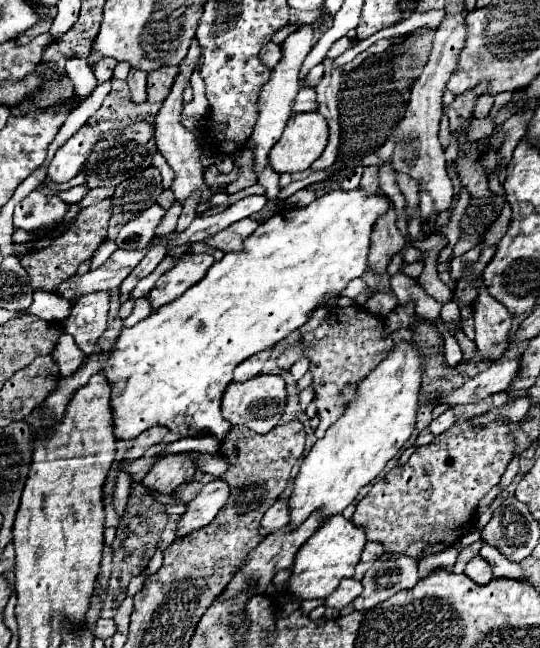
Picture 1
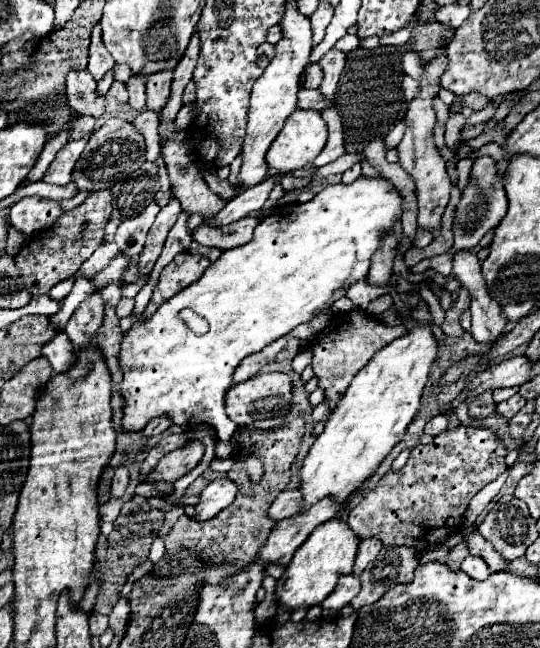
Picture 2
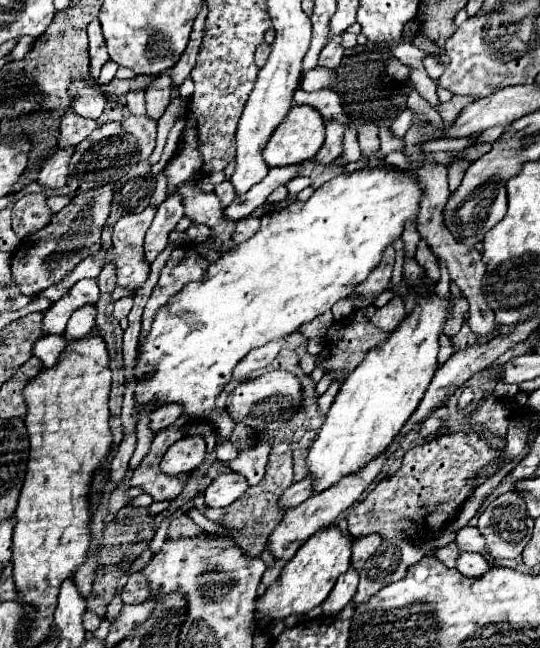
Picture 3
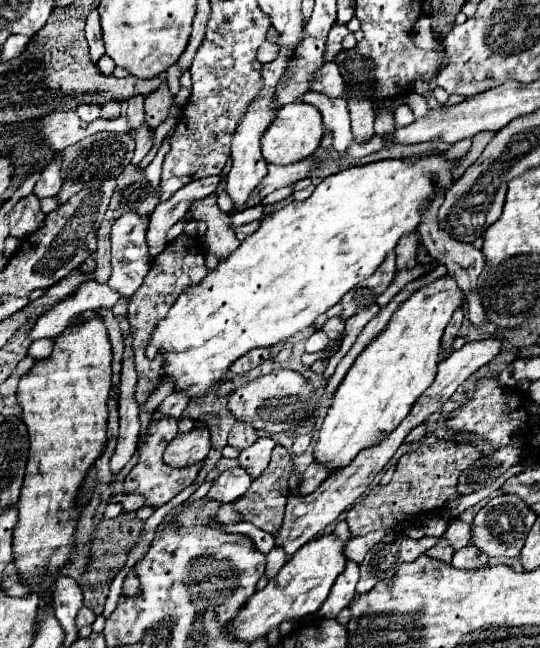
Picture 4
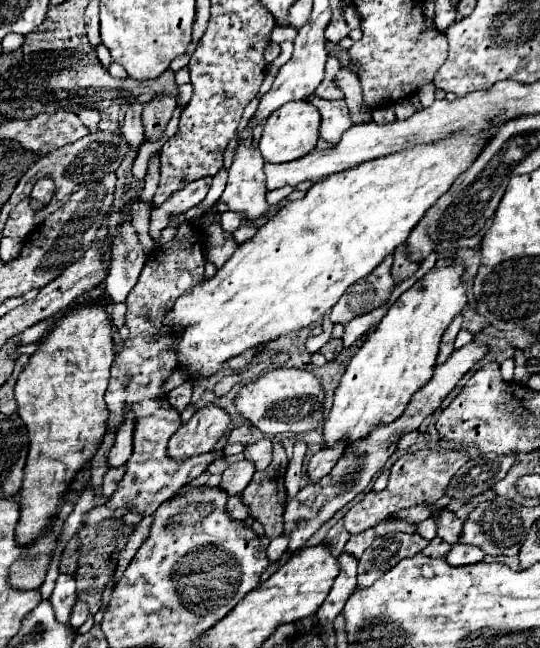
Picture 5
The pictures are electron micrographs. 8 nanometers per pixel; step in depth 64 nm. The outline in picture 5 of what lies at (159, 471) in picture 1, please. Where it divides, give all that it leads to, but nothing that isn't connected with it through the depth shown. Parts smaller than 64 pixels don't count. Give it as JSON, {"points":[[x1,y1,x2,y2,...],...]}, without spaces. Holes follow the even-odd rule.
{"points":[[206,404,198,408,194,416,178,428,178,432,168,442,168,456,174,460,184,460,210,452,216,442,230,430,232,418,220,406]]}

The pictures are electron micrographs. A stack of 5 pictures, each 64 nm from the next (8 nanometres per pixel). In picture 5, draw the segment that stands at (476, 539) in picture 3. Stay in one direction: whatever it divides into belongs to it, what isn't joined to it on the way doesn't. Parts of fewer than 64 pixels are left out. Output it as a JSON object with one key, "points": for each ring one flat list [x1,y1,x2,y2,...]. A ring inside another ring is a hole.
{"points":[[434,508,430,516,436,520,438,536,446,540,448,544,456,544,460,528,462,528,462,520,456,518,456,514,450,512,448,508]]}

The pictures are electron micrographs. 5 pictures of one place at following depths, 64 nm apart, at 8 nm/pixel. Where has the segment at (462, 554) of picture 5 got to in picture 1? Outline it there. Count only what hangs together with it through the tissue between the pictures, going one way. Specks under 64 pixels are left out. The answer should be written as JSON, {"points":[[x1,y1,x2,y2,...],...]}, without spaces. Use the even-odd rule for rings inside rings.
{"points":[[474,556,474,558,466,564,464,574,466,574,468,578,472,578,476,584,488,584,488,582,494,578,490,564,488,564,482,556]]}

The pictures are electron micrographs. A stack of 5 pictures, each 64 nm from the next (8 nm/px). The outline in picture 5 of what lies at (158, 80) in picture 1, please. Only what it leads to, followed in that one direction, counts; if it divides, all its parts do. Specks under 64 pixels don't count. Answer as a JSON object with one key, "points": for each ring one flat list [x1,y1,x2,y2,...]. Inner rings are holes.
{"points":[[172,96,156,98,148,104,144,104,142,124,144,124,144,136,148,142,156,142,164,136,166,124,170,122,174,108,176,108,176,98,172,98]]}

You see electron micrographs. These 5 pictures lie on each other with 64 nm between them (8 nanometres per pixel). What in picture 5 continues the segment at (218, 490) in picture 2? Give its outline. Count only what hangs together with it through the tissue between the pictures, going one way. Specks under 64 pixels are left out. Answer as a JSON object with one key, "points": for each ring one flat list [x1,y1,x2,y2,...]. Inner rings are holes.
{"points":[[244,458,240,462,234,462,224,470,220,488,226,490,228,494,240,494,248,486,248,482,252,480,254,472,256,472,256,468,254,468,252,460]]}

